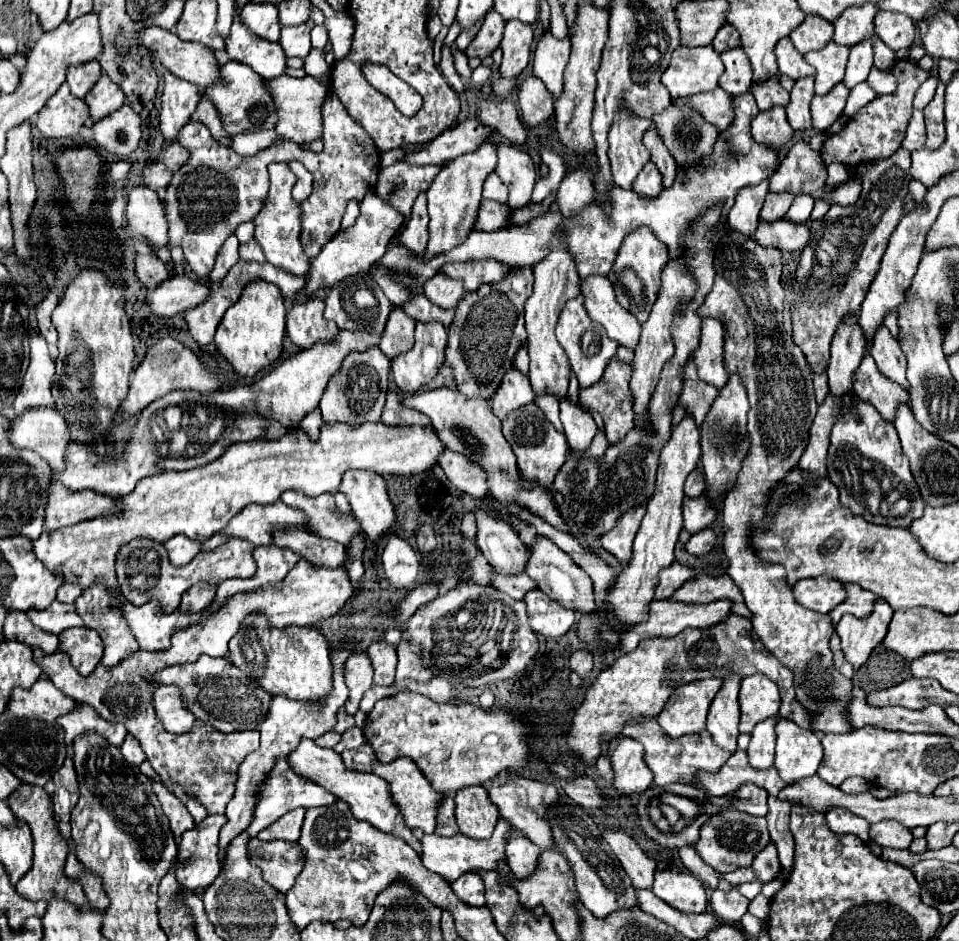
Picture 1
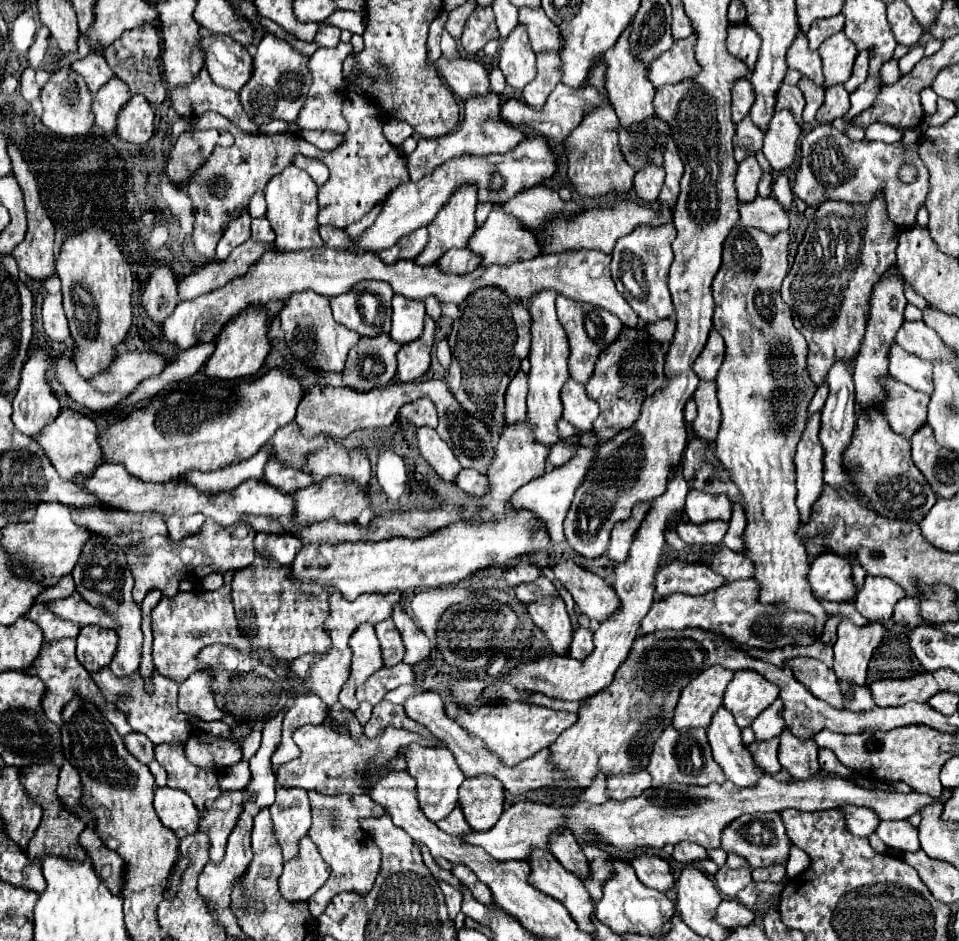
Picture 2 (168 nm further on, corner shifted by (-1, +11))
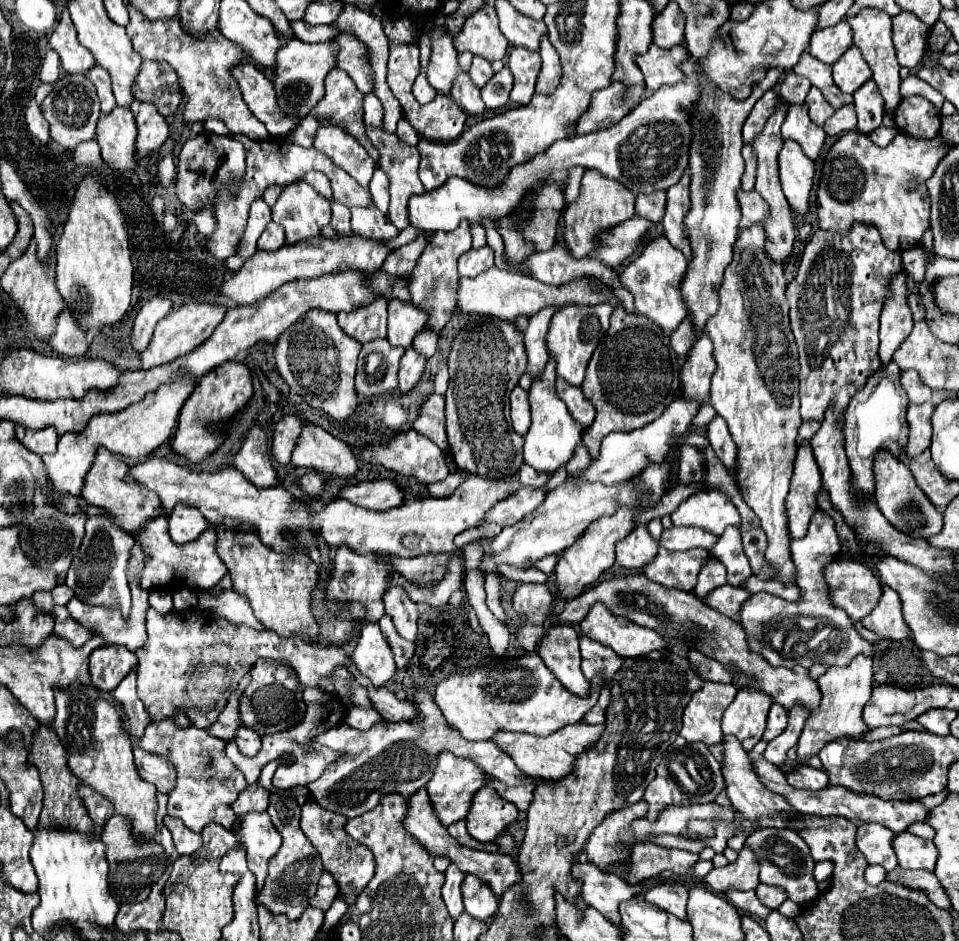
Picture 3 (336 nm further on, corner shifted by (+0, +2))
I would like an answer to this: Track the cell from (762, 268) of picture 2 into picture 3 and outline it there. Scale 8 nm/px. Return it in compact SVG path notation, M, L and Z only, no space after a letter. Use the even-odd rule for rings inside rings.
M751 225L749 229L739 231L739 237L733 247L733 261L725 269L725 277L719 289L719 311L707 321L707 335L711 337L717 359L717 371L711 381L711 405L717 415L721 415L731 431L731 437L737 445L737 465L735 479L741 489L743 501L753 509L761 519L761 527L767 535L767 565L773 569L773 579L783 585L795 583L797 567L791 559L791 537L787 527L787 509L785 497L789 493L789 483L793 475L793 463L797 457L797 431L801 427L799 415L799 355L797 343L789 327L789 305L785 299L785 271L773 261L765 249L767 237L763 225ZM763 319L763 321L761 321ZM763 369L771 369L771 379L765 377Z

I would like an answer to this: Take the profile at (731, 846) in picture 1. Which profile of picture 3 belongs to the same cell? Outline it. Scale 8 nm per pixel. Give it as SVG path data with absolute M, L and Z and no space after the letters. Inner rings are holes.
M755 829L747 841L745 847L749 847L759 863L759 881L767 883L767 885L775 885L775 887L783 887L789 895L791 901L795 901L797 905L809 905L817 895L817 883L813 881L813 859L809 853L809 847L805 845L805 841L793 833L791 829Z

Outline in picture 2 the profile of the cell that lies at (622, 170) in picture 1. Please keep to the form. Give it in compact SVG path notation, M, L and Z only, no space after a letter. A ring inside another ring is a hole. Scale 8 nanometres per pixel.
M630 26L626 28L626 32L622 32L616 46L610 52L606 52L606 84L604 84L604 88L606 88L606 94L618 114L622 126L646 122L650 118L650 114L654 112L652 100L654 100L656 88L646 78L646 64L642 64L630 52Z

